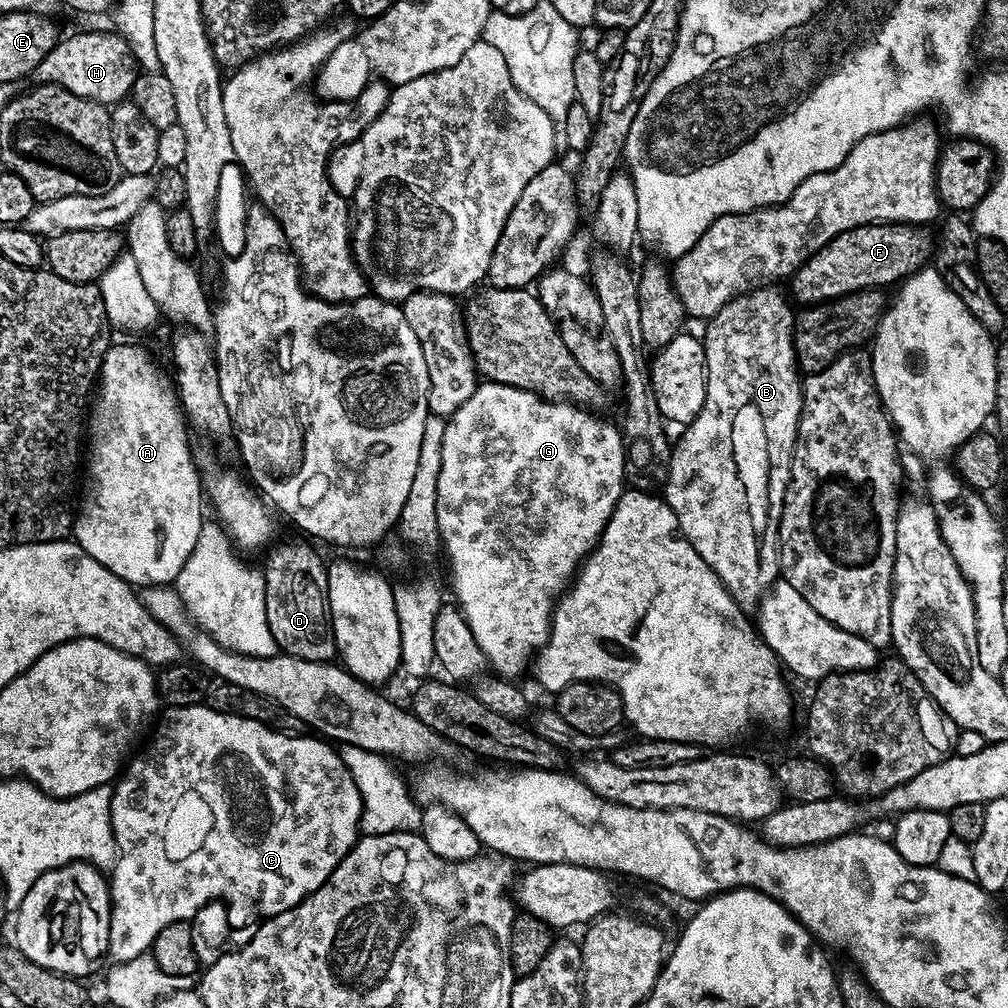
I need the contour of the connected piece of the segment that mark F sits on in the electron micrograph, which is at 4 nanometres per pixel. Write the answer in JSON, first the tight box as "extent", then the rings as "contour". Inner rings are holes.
{"extent":[790,224,934,306],"contour":[[[867,224],[846,230],[838,234],[822,250],[818,250],[808,259],[804,265],[797,268],[790,277],[792,292],[790,296],[797,305],[811,306],[813,304],[823,304],[830,300],[836,300],[839,296],[849,296],[851,292],[861,292],[867,288],[887,289],[887,284],[891,286],[899,285],[901,282],[920,271],[933,259],[934,240],[927,236],[925,229],[920,226],[910,224]]]}

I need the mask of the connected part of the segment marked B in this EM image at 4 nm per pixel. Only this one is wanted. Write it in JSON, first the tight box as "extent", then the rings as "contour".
{"extent":[662,286,804,610],"contour":[[[756,286],[735,296],[718,314],[714,314],[707,321],[705,332],[702,332],[704,345],[704,370],[708,377],[704,391],[704,405],[702,410],[683,429],[684,432],[672,446],[670,458],[670,474],[668,483],[662,489],[662,499],[674,510],[678,518],[680,533],[683,534],[698,550],[698,554],[714,570],[714,574],[726,586],[726,590],[740,603],[741,608],[752,610],[759,605],[764,593],[776,583],[781,575],[780,570],[780,515],[784,509],[784,495],[788,489],[788,479],[792,476],[792,452],[796,448],[796,431],[800,425],[800,411],[804,409],[804,389],[802,387],[802,373],[796,363],[796,347],[792,341],[794,335],[794,311],[789,297],[784,296],[776,286]]]}

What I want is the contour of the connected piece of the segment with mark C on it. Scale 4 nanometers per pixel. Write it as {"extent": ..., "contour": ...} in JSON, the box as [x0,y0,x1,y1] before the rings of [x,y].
{"extent":[106,704,361,964],"contour":[[[195,704],[190,706],[192,712],[184,712],[184,728],[192,728],[192,736],[184,732],[184,740],[180,740],[180,712],[172,712],[168,720],[160,716],[158,721],[164,728],[160,728],[160,736],[152,736],[156,739],[156,744],[146,744],[141,756],[133,755],[115,785],[112,794],[112,833],[116,839],[117,854],[116,863],[110,869],[112,913],[106,952],[109,957],[113,956],[116,964],[125,964],[145,955],[151,949],[154,938],[158,938],[158,934],[162,934],[166,926],[183,920],[191,921],[198,910],[202,910],[202,906],[213,902],[223,902],[225,905],[253,904],[264,918],[277,916],[298,906],[311,892],[327,882],[332,871],[340,865],[344,855],[356,845],[361,835],[360,791],[350,770],[342,762],[339,751],[327,739],[317,738],[312,734],[287,736],[286,733],[271,728],[273,725],[263,720],[222,713],[216,716],[219,711],[213,708],[200,712],[203,706],[204,704]]]}

